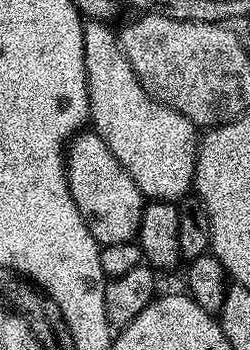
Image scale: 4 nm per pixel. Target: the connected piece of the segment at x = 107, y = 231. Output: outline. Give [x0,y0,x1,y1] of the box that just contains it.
[65,130,146,245]

